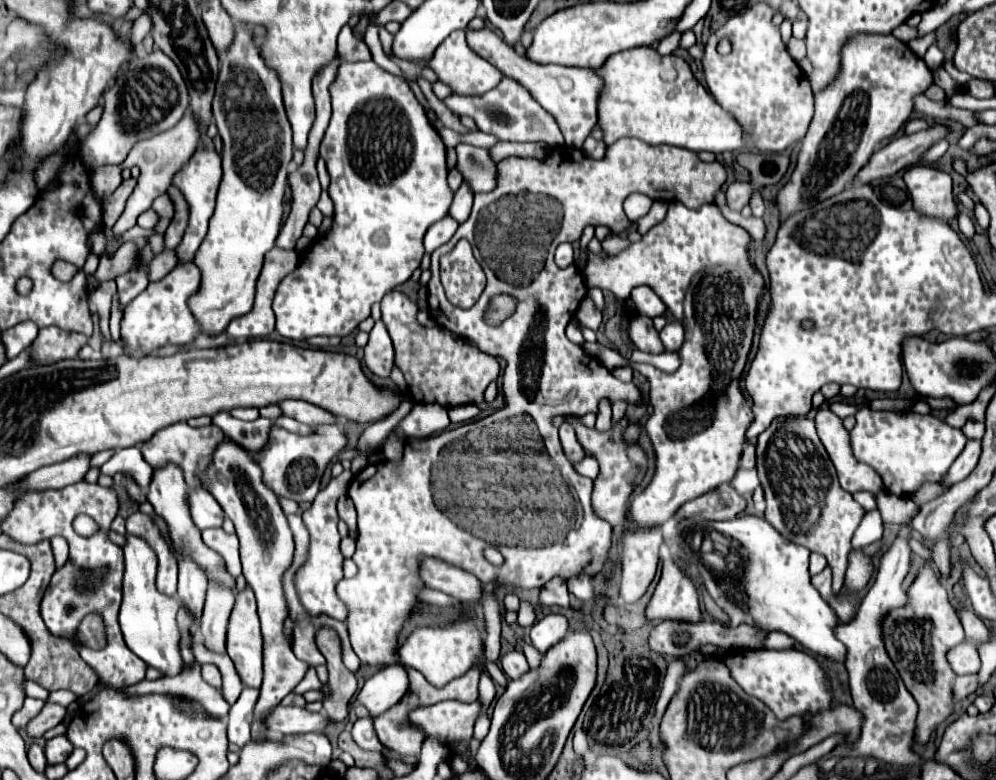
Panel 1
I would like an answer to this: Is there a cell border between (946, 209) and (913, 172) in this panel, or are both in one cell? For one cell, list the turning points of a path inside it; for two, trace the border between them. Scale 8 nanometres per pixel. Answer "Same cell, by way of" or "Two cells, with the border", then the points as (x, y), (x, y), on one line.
Same cell, by way of (926, 189)

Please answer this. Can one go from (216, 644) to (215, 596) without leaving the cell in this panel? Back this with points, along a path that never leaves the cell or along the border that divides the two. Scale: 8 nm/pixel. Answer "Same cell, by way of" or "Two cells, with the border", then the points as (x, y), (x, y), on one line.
Same cell, by way of (219, 620)

